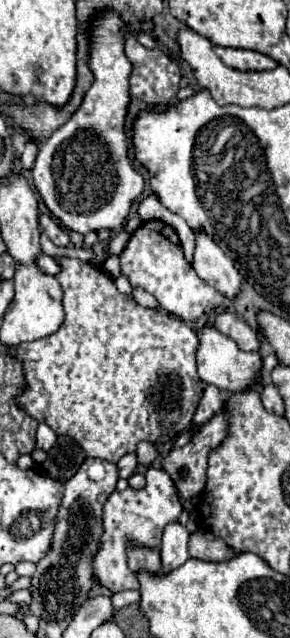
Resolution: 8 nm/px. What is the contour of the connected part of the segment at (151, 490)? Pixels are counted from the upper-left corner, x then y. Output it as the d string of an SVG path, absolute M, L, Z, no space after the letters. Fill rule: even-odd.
M150 467L146 471L146 485L142 489L126 487L124 491L114 491L102 509L102 543L98 551L92 555L92 569L94 577L102 587L110 589L112 593L124 591L124 589L140 589L140 583L136 575L128 569L128 543L134 547L150 547L158 549L162 531L168 523L178 521L180 517L180 497L174 491L174 483L170 475L160 467Z

